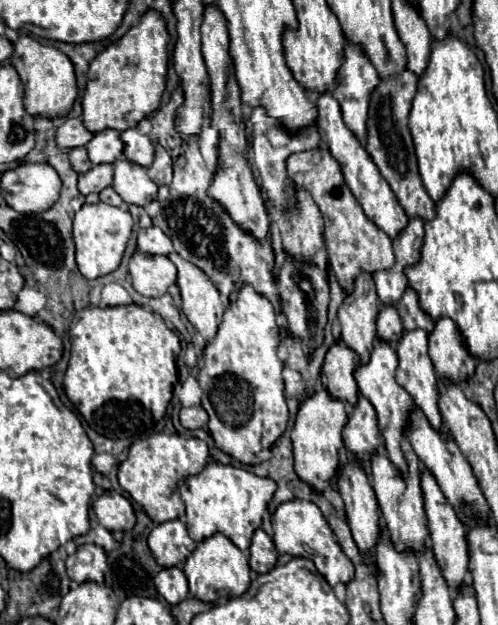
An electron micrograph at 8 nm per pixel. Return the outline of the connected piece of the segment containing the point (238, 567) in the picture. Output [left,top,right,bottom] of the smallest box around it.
[182,533,250,603]

